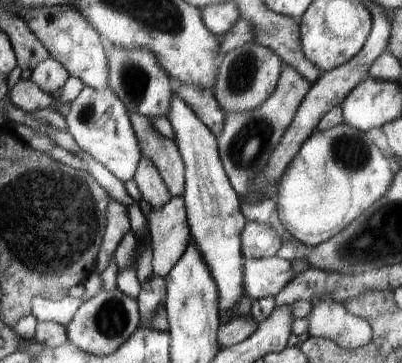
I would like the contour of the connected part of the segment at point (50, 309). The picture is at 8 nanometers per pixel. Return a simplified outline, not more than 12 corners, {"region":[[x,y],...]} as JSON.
{"region":[[70,295],[50,300],[31,299],[37,321],[56,321],[66,327],[81,302]]}

